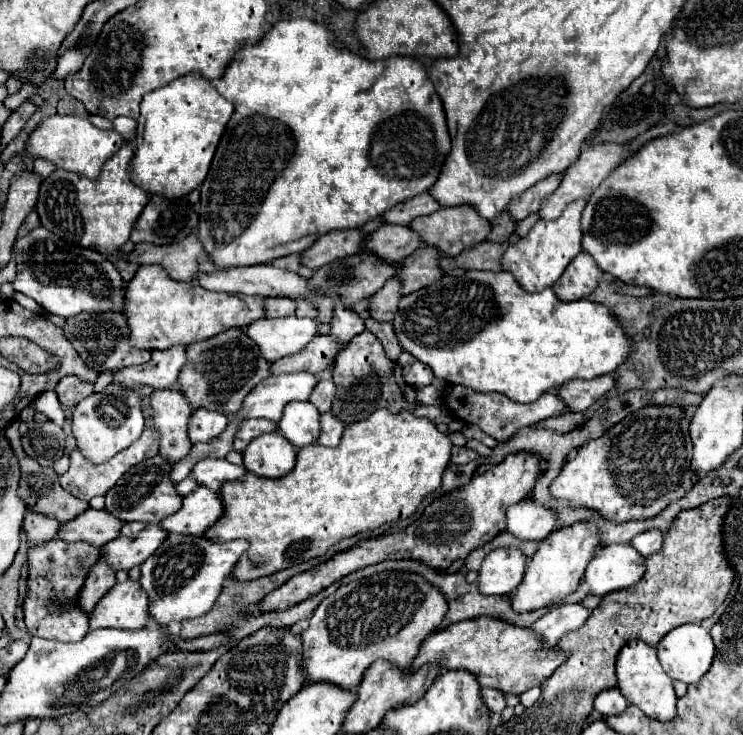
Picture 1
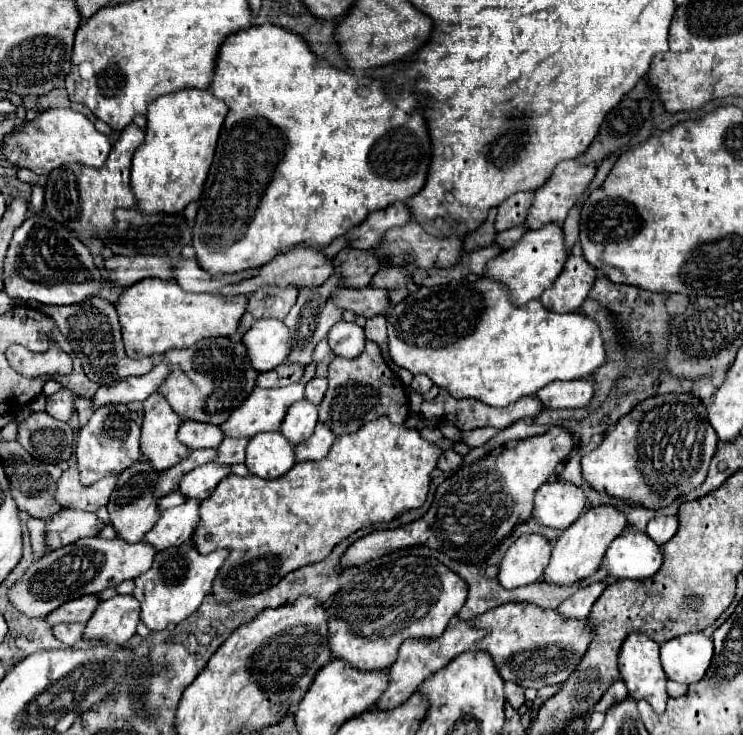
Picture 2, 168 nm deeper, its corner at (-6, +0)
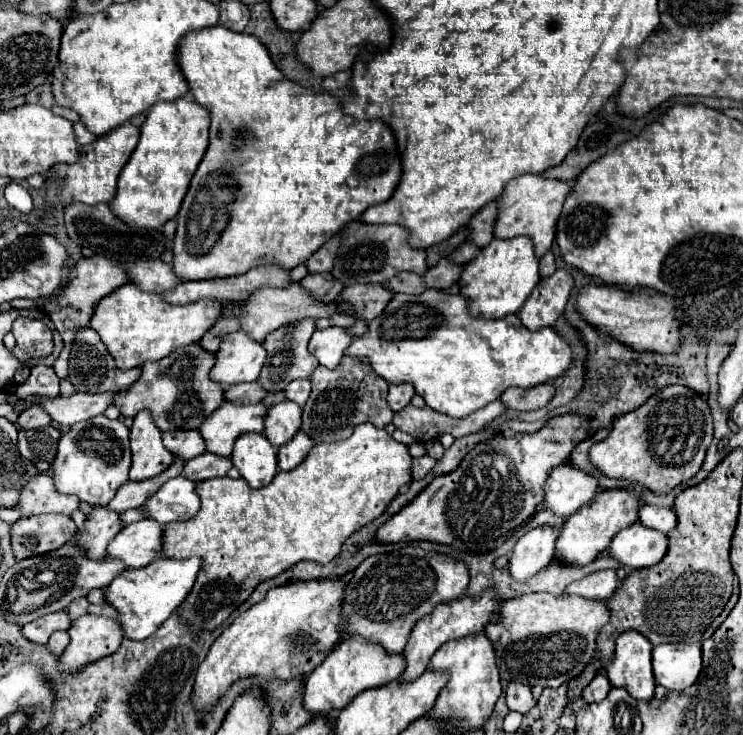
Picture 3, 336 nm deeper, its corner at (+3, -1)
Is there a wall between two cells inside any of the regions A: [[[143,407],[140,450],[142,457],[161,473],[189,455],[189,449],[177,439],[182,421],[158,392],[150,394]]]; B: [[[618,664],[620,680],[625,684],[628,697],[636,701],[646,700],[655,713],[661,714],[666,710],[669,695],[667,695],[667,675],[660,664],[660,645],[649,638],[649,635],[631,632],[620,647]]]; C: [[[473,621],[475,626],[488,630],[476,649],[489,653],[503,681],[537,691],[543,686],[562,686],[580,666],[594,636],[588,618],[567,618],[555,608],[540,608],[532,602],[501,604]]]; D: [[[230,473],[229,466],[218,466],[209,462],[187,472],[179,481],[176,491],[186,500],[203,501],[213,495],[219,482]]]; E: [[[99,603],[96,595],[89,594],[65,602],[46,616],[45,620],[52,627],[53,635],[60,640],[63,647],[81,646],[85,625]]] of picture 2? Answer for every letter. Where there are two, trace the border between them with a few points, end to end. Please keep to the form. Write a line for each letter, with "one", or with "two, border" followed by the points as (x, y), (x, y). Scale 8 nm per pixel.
A: one
B: one
C: one
D: one
E: two, border (84, 625), (78, 622), (70, 622), (51, 626)

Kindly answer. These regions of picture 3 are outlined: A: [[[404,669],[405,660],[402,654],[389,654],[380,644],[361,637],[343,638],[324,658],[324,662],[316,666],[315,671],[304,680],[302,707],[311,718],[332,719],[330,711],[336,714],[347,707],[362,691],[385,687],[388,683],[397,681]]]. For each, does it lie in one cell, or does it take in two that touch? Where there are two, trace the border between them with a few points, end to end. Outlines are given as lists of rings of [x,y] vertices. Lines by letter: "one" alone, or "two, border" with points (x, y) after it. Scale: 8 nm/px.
A: one

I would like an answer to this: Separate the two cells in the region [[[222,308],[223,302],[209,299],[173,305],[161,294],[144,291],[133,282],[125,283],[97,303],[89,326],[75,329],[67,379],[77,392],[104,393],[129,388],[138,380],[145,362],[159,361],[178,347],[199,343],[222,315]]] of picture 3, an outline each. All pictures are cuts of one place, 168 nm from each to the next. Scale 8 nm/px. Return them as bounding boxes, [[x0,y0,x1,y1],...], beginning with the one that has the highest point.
[[89,283,223,370],[67,326,141,393]]

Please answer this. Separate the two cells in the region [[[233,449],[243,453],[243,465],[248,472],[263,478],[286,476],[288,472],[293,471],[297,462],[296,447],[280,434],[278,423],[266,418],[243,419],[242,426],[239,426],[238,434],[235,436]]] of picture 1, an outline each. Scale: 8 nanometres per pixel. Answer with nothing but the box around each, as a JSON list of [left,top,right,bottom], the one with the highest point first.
[[233,418,280,453],[242,432,297,478]]

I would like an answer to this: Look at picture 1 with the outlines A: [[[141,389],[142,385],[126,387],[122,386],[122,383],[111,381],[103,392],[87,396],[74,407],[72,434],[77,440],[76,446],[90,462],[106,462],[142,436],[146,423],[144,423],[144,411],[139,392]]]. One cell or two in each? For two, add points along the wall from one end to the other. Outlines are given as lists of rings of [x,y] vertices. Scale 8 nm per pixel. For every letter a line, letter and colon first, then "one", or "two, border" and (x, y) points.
A: one

